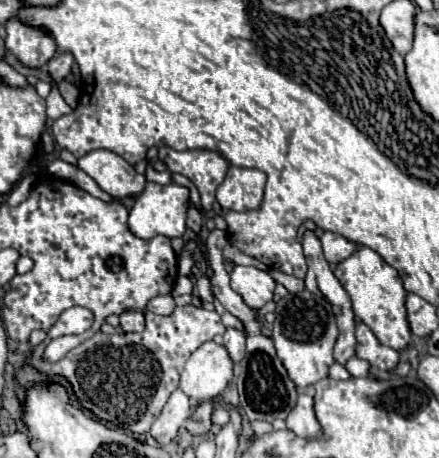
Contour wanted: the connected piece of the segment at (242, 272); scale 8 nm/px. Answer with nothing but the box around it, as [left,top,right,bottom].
[230,266,276,310]

